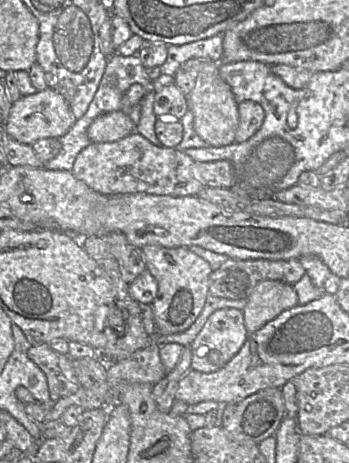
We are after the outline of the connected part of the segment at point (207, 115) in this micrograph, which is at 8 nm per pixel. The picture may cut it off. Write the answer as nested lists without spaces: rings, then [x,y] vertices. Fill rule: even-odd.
[[[202,60],[194,88],[186,95],[187,107],[193,118],[195,132],[213,147],[234,143],[239,126],[238,104],[231,87],[220,76],[218,64],[219,62]]]

